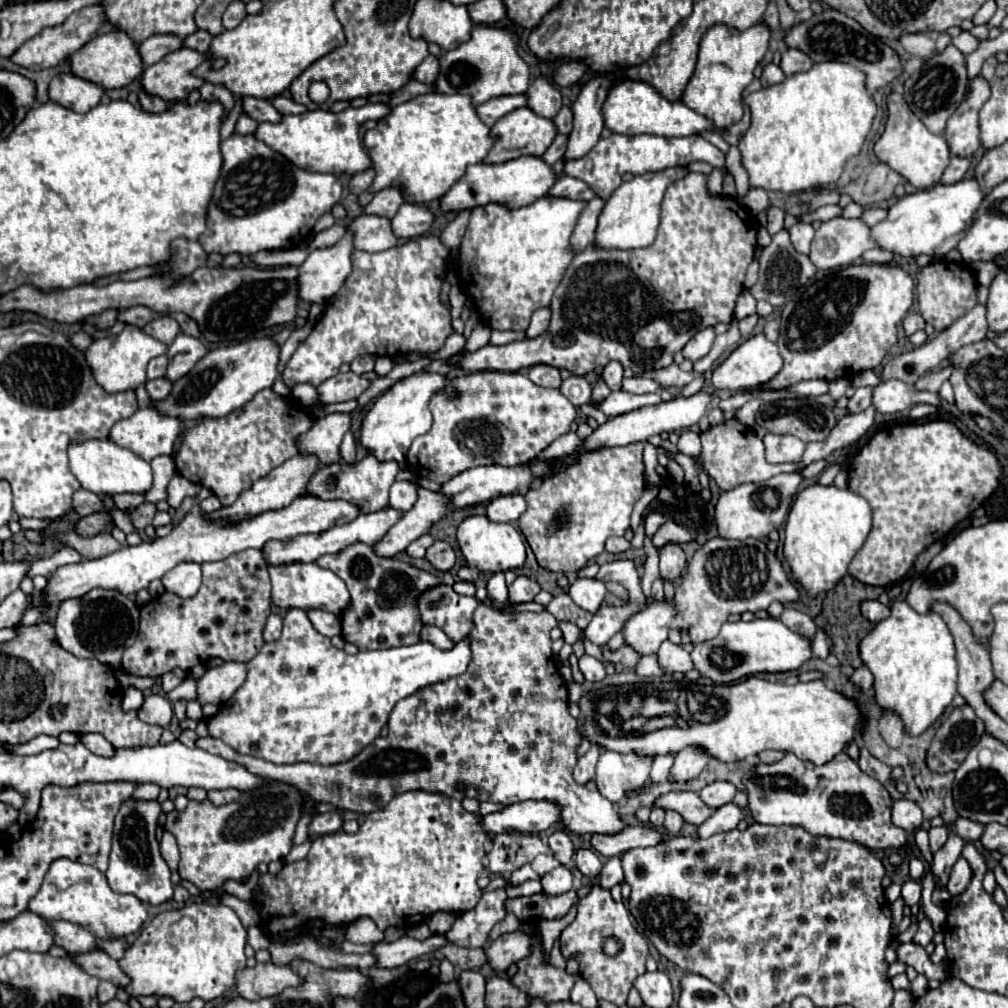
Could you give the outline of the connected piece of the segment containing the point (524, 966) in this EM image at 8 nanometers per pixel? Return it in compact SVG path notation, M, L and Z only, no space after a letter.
M536 946L534 952L518 964L518 974L512 978L512 984L532 998L536 996L544 1002L560 1002L570 998L570 990L576 980L578 976L544 964L542 948Z

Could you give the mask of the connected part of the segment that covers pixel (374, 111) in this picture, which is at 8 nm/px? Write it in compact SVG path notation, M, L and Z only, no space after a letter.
M382 103L366 104L362 108L346 108L338 114L326 110L310 110L304 114L286 114L276 124L264 122L256 126L254 136L266 146L286 156L292 164L308 172L330 172L330 174L354 174L362 168L370 168L372 162L360 140L360 126L364 120L379 120L388 114L390 108Z

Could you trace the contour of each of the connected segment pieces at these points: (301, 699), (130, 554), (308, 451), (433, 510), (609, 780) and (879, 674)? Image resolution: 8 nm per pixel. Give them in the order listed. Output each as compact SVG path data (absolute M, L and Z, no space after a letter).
M288 610L284 616L282 636L276 642L264 644L262 650L246 664L246 680L236 694L220 706L220 710L206 722L212 738L220 738L240 754L256 756L274 764L316 762L332 766L352 760L360 754L388 722L388 716L398 700L418 692L428 684L448 680L466 672L470 664L470 646L466 638L452 650L438 650L430 642L390 650L368 650L356 656L332 646L330 638L322 636L304 610Z
M298 496L292 500L292 504L254 516L250 522L238 522L238 524L226 524L220 520L206 520L204 514L186 514L186 518L164 538L154 540L152 544L138 544L138 546L124 546L122 550L108 554L98 560L84 560L78 564L60 566L50 578L44 590L34 592L30 596L28 608L42 608L48 610L54 602L64 602L70 598L80 598L88 594L92 588L104 588L104 590L116 590L124 596L136 594L142 588L148 588L148 584L154 578L162 578L170 568L174 568L180 562L214 562L224 560L226 556L234 552L242 552L248 548L262 548L268 540L288 540L290 536L308 534L308 532L324 532L328 528L334 528L338 524L348 524L358 516L358 508L354 508L346 500L318 500L316 496Z
M328 414L318 418L312 428L296 438L296 446L304 456L316 456L320 464L340 462L340 444L350 430L350 414Z
M418 484L416 488L418 500L412 506L412 510L402 514L398 524L394 524L394 528L390 528L390 532L386 532L386 536L372 546L378 556L392 558L398 552L404 552L410 542L426 534L432 524L436 524L450 512L450 504L442 494L426 490Z
M602 750L596 766L596 786L606 800L618 804L648 780L650 766L652 760Z
M894 602L892 614L862 638L860 658L874 676L878 706L898 714L910 736L920 736L928 730L956 694L958 664L954 638L936 612L918 614L906 602Z

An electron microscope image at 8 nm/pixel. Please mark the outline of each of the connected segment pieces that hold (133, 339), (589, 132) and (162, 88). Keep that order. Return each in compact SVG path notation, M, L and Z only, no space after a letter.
M126 326L120 336L106 336L100 340L94 340L90 344L90 348L84 352L84 358L88 362L88 366L92 368L94 380L110 394L116 392L126 392L126 390L136 390L140 384L146 382L146 366L148 360L152 360L154 356L166 354L166 344L154 340L152 336L144 334L140 328L136 326Z
M606 74L602 78L598 76L590 80L578 94L578 100L572 106L574 128L568 136L564 162L584 158L594 148L594 144L598 144L600 132L604 128L602 102L606 100L610 84L612 84L612 74Z
M190 48L166 54L160 62L146 66L142 72L142 90L166 102L182 102L186 96L204 84L202 78L192 76L192 70L206 60L206 54Z

